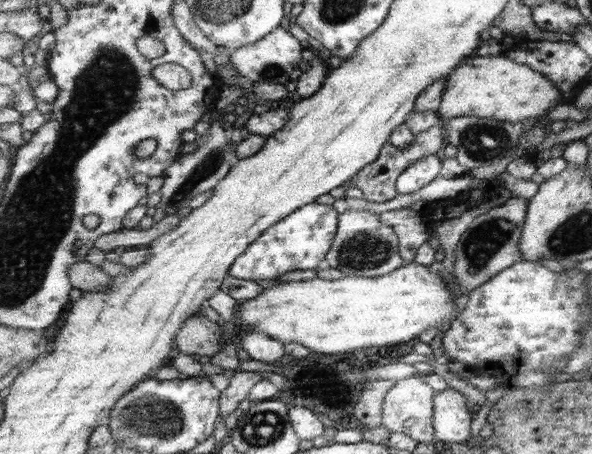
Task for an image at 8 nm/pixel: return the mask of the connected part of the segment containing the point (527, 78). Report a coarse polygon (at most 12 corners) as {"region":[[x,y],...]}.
{"region":[[503,53],[447,78],[438,114],[522,122],[561,91]]}

